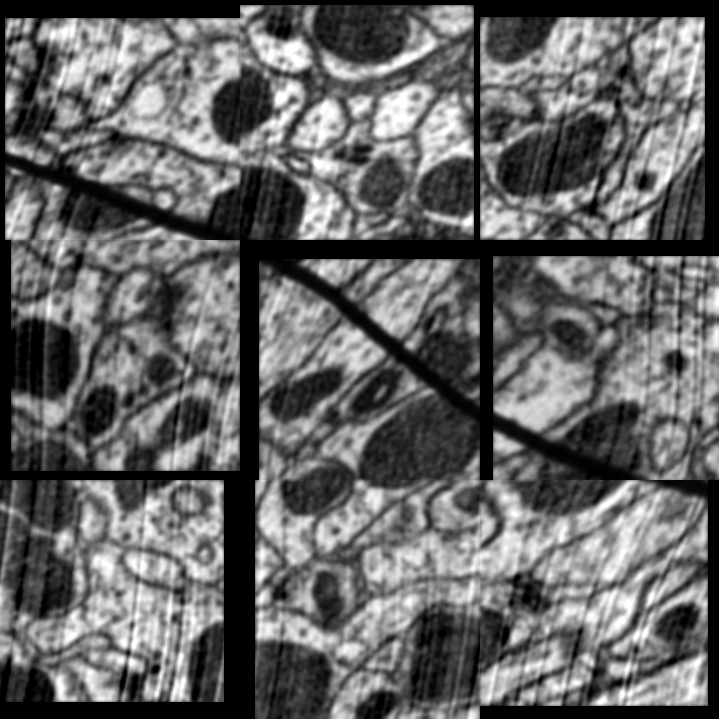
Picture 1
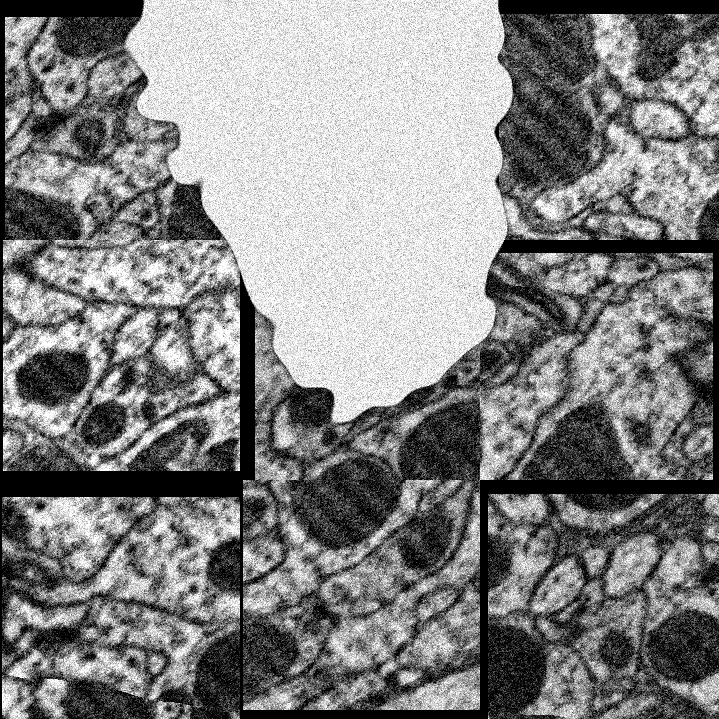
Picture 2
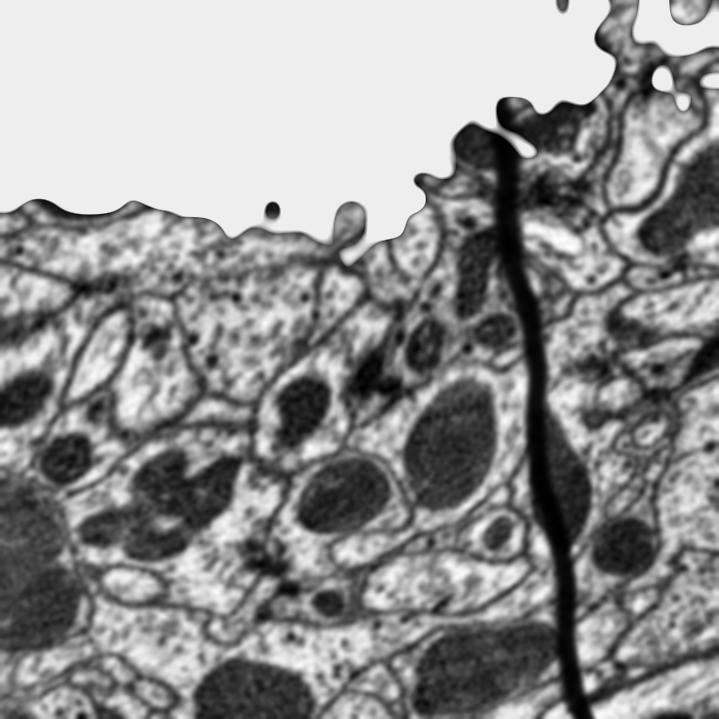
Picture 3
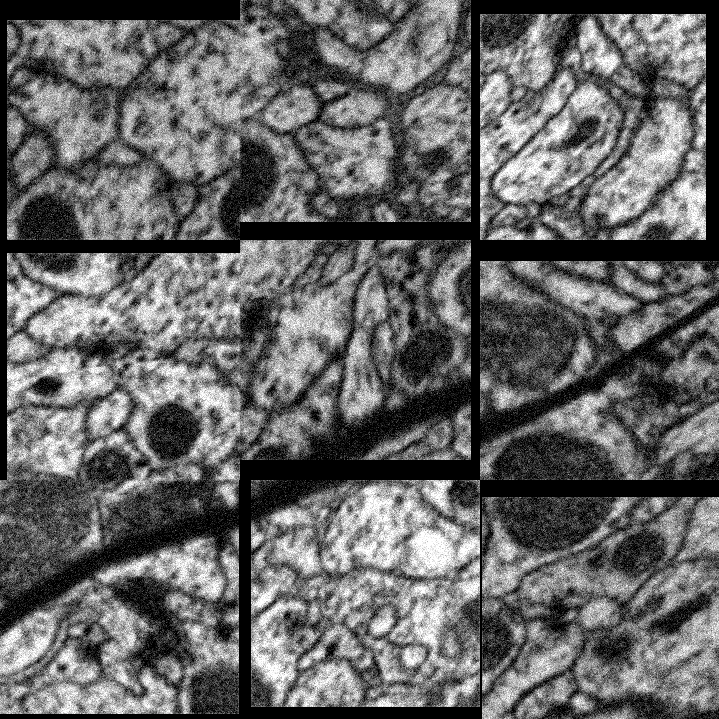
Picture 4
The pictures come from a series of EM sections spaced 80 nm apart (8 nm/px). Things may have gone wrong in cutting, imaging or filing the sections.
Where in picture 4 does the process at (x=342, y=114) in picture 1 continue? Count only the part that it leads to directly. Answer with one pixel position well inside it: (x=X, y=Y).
(x=292, y=109)

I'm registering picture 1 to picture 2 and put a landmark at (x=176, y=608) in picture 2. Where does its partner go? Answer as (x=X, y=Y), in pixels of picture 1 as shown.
(x=184, y=149)

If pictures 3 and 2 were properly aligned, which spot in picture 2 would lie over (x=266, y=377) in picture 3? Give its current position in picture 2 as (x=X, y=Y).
(x=277, y=392)

